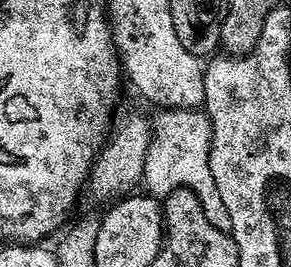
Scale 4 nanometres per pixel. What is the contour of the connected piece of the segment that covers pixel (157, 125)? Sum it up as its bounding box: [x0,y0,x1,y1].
[141,108,230,230]

